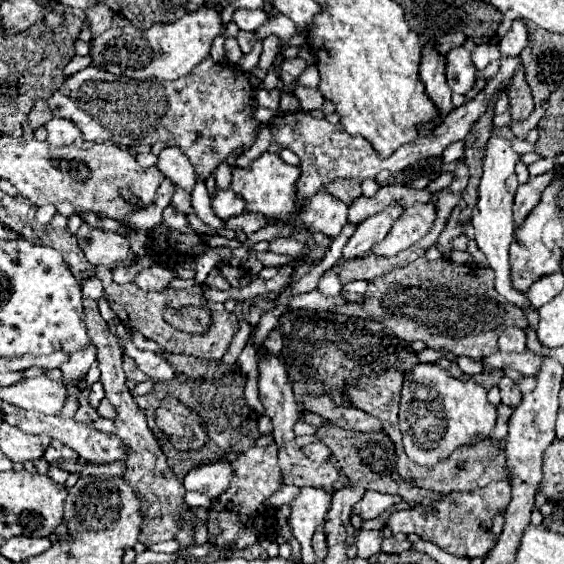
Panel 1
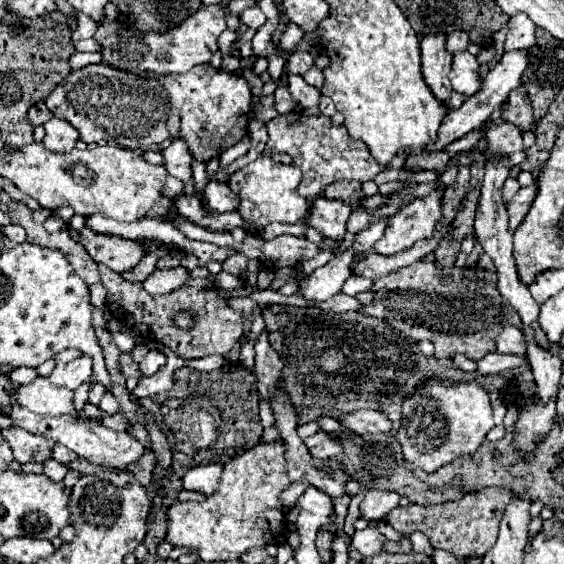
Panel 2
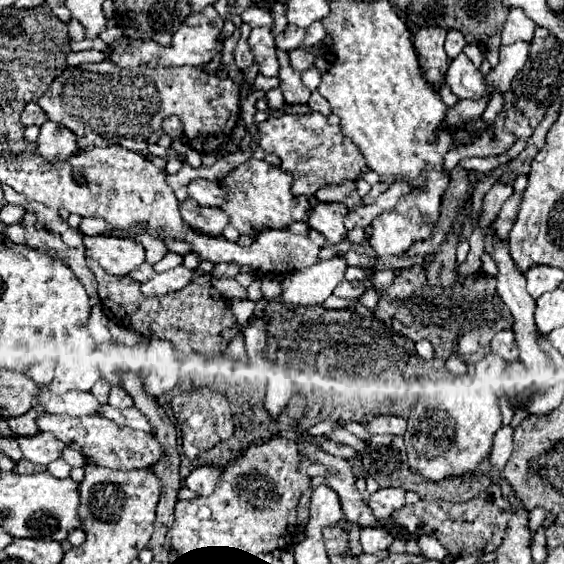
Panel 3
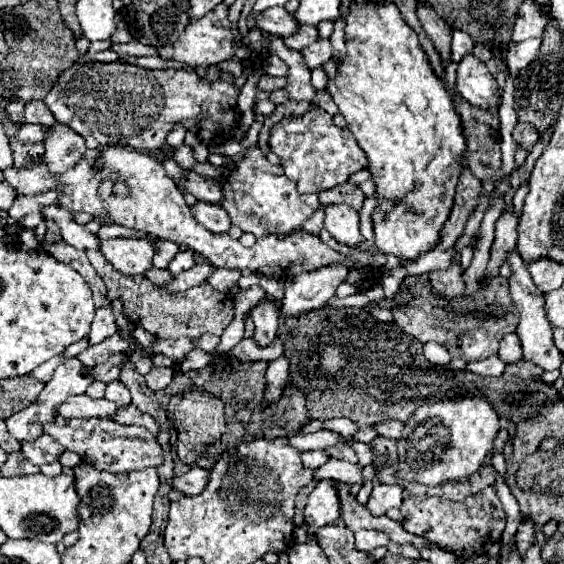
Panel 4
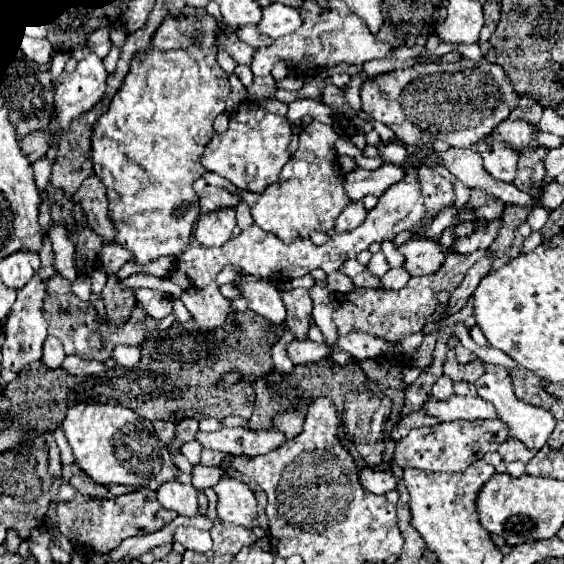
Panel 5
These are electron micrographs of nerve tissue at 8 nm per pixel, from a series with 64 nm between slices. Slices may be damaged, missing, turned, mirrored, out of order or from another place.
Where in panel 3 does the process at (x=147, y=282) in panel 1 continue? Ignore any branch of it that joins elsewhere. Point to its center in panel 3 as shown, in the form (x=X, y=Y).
(x=161, y=283)

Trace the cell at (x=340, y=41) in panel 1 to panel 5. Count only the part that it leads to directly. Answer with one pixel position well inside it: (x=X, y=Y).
(x=147, y=149)

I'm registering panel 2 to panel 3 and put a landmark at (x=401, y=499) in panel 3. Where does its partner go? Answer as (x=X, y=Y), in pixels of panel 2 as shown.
(x=395, y=499)

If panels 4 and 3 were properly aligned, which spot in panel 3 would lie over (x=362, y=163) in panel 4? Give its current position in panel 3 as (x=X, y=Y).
(x=356, y=163)

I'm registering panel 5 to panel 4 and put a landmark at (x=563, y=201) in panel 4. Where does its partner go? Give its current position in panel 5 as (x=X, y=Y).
(x=0, y=201)

